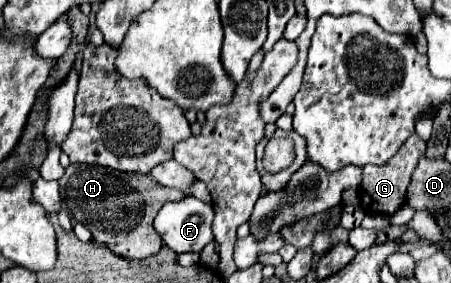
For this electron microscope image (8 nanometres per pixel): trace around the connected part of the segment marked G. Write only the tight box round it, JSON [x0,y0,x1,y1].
[359,134,425,216]

